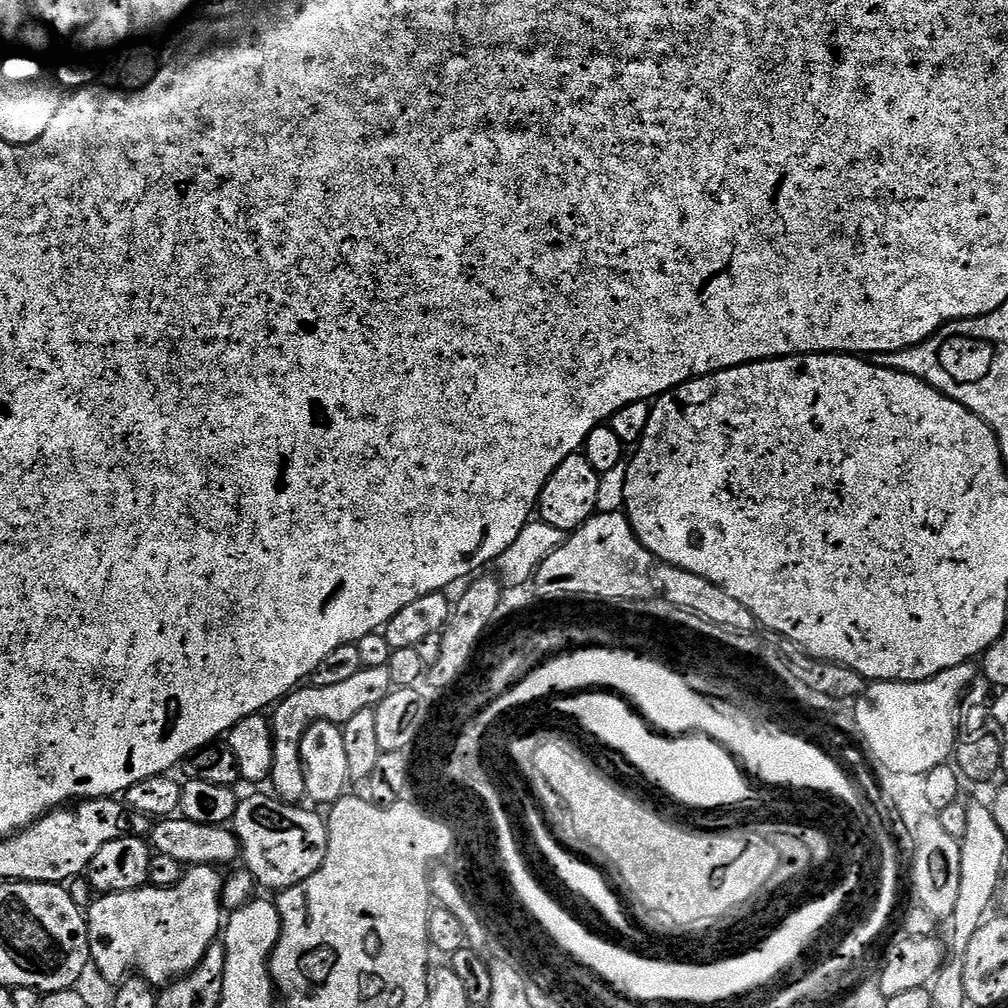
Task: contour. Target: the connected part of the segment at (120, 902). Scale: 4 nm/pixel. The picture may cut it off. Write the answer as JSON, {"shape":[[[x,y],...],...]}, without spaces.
{"shape":[[[198,864],[189,867],[179,883],[170,888],[145,886],[129,892],[97,895],[86,909],[91,963],[115,986],[127,980],[133,973],[143,976],[153,986],[167,986],[194,971],[208,953],[208,948],[217,943],[222,932],[220,912],[222,913],[225,877],[220,876],[220,872],[219,867]]]}

